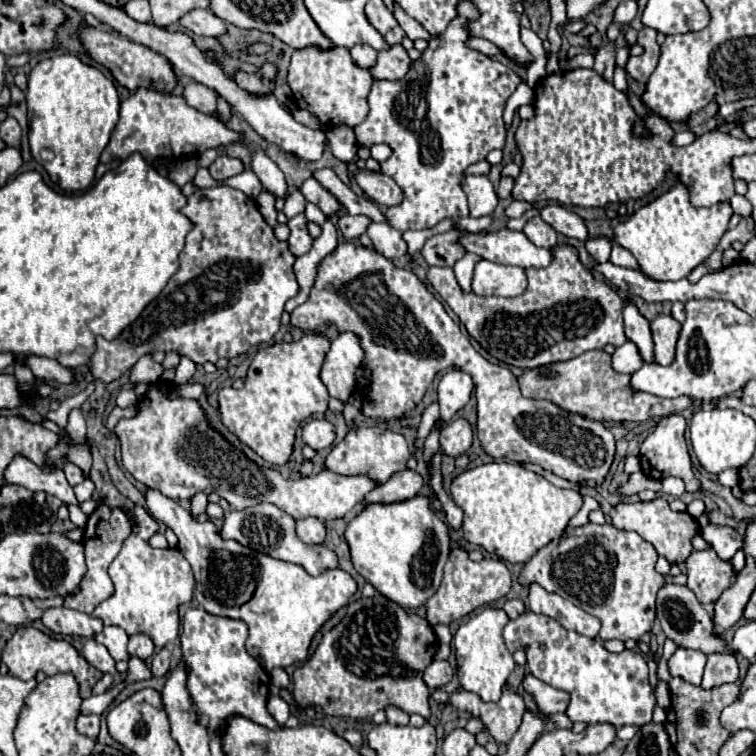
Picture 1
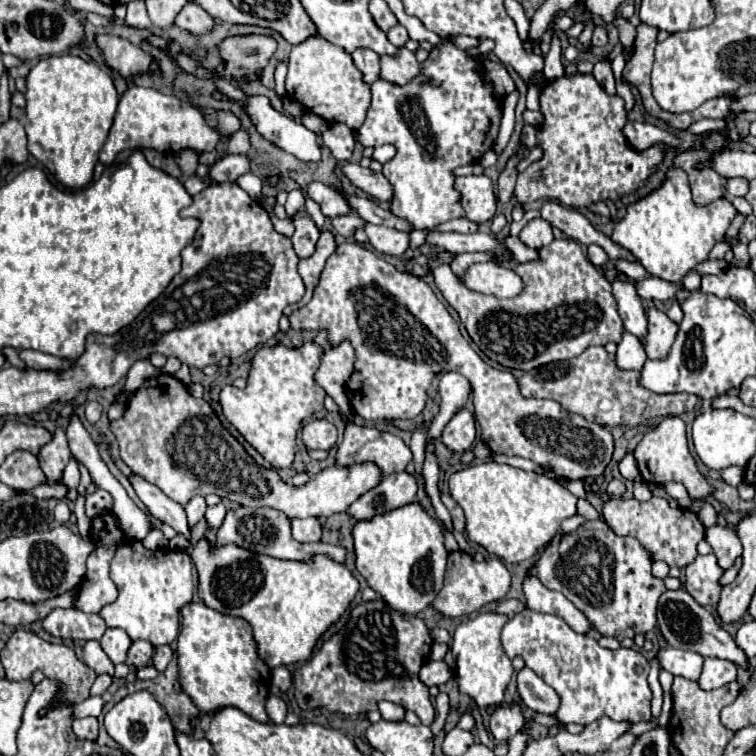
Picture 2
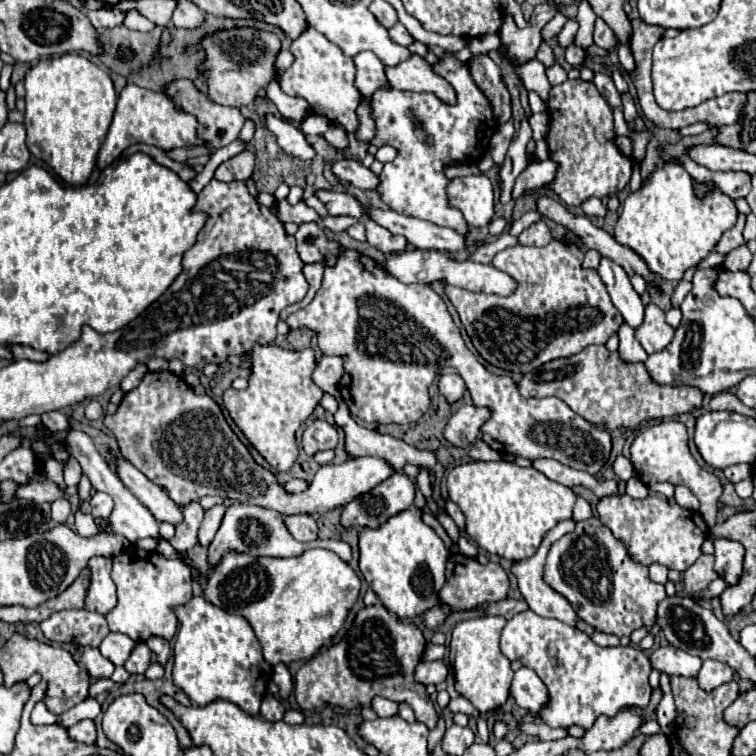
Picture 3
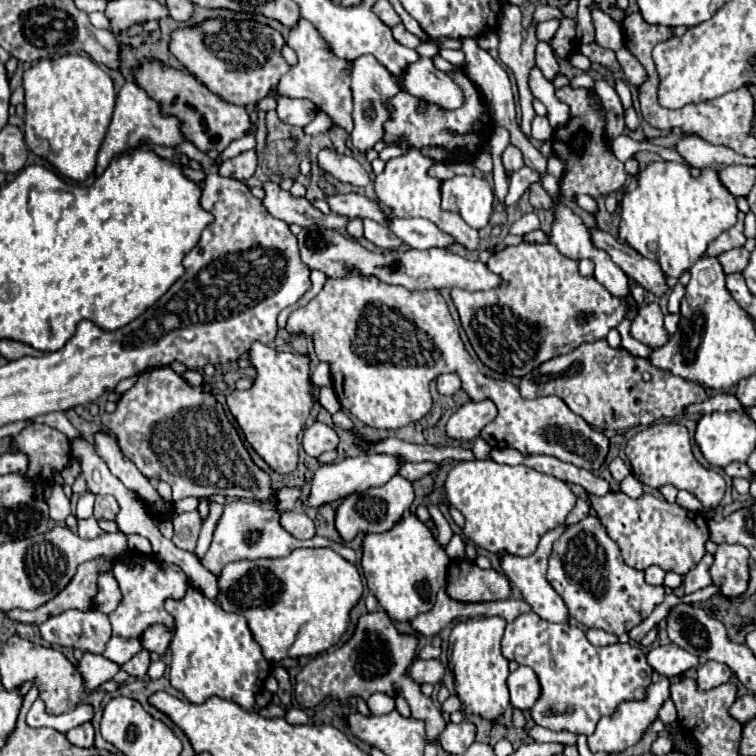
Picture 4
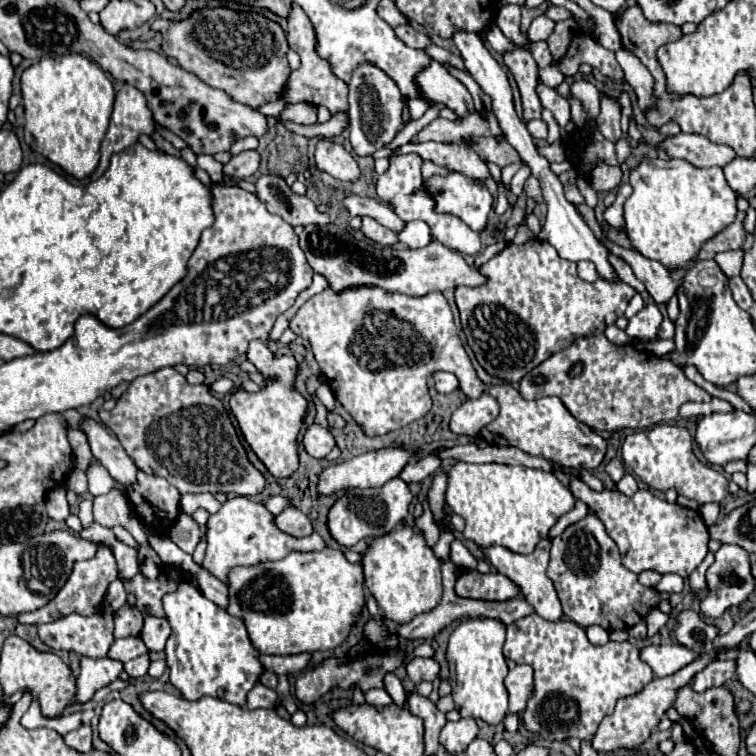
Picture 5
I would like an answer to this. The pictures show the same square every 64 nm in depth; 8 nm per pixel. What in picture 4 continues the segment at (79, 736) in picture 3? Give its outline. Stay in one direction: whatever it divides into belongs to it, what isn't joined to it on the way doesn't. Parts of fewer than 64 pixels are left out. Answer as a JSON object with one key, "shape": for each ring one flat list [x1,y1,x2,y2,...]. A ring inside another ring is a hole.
{"shape":[[90,722,86,724,80,724,78,728,72,728,68,734,66,734,68,742,78,746,78,748,92,748,94,746,94,728]]}

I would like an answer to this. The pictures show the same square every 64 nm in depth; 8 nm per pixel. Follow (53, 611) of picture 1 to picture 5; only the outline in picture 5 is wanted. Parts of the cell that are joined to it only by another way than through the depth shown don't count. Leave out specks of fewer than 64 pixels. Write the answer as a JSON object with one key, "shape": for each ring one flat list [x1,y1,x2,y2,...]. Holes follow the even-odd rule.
{"shape":[[110,612,94,616,70,614,38,626,40,640,52,650,76,652,88,658,104,658,114,644,114,618]]}

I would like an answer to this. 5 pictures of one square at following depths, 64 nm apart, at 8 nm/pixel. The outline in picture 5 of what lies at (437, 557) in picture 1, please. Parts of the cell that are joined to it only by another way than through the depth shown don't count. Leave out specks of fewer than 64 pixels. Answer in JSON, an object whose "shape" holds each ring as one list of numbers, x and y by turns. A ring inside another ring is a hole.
{"shape":[[400,524,386,536,374,538,364,554,364,582,384,612,384,618,406,624,414,616,436,608,442,596,440,560,426,546,422,532]]}

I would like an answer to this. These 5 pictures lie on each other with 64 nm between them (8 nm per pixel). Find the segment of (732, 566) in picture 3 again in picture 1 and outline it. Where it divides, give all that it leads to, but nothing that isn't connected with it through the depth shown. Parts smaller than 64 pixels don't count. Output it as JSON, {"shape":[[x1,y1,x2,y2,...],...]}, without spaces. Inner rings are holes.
{"shape":[[710,524,708,528,702,528,702,538,716,550,720,560,732,560,732,556,744,546,742,536,728,526]]}

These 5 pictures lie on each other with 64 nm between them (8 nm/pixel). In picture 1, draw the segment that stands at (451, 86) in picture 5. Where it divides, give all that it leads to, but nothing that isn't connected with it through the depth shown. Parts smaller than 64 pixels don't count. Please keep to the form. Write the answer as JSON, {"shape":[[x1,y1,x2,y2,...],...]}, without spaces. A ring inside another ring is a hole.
{"shape":[[394,44,390,50,378,52,376,66,370,68,372,78,376,80,402,80,408,74,412,60,402,44]]}

